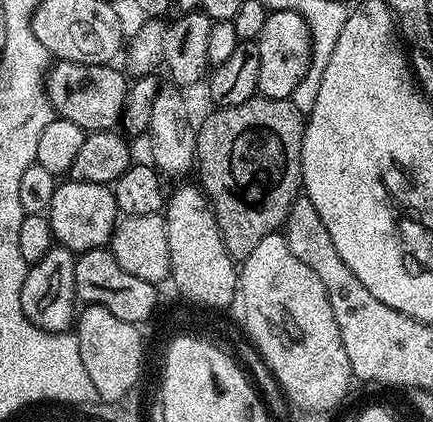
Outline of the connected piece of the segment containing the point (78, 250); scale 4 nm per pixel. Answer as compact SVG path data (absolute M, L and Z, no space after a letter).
M65 179L57 186L47 216L54 242L67 246L74 255L80 255L89 249L108 246L112 242L113 230L117 228L119 220L119 210L109 185Z

